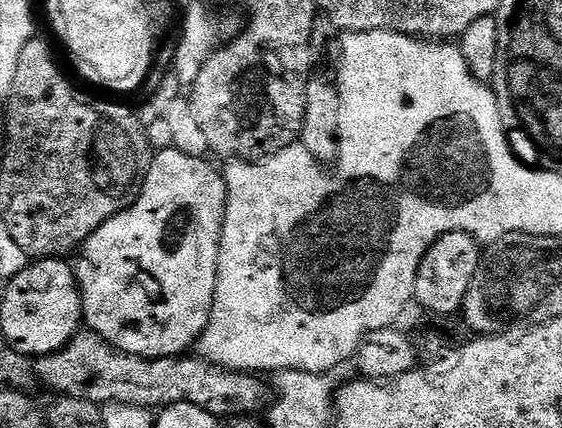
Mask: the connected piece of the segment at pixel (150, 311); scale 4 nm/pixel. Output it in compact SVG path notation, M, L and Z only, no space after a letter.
M170 145L158 150L153 157L147 177L143 181L141 196L126 209L111 217L85 242L79 252L81 260L75 263L77 285L81 289L81 314L88 330L99 333L116 351L128 355L138 355L144 359L171 359L186 354L189 346L196 344L201 334L207 329L207 321L211 317L211 309L215 301L215 285L217 284L217 266L219 265L219 249L221 248L221 230L225 220L225 206L227 205L227 185L225 176L209 164L205 157L191 157L187 153L177 150Z

